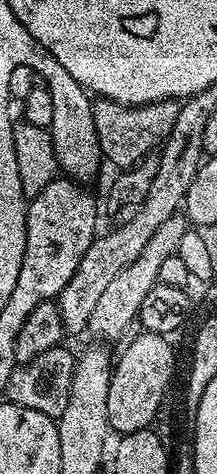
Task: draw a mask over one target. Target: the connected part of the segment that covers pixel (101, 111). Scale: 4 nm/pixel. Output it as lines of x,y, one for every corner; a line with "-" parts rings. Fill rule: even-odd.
100,97
94,98
95,133
99,137
104,162
114,163
117,169
132,168
143,162
164,144
171,129
175,129
175,120
179,118
180,108
181,103
176,99
160,99
154,103
129,107
126,103
116,103

